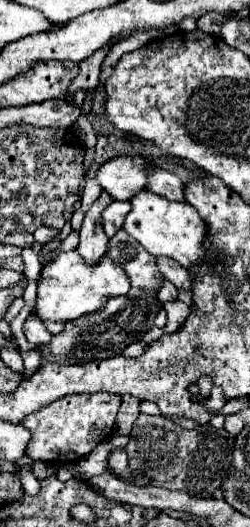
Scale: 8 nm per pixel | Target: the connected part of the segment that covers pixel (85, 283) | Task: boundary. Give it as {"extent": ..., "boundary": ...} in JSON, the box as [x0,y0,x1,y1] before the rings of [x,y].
{"extent":[35,251,131,321],"boundary":[[[77,251],[61,253],[55,261],[47,263],[41,271],[43,279],[37,287],[37,301],[35,301],[35,315],[41,321],[71,321],[93,311],[99,311],[109,299],[127,295],[131,289],[129,277],[123,273],[123,267],[105,253],[97,263],[85,263]]]}

